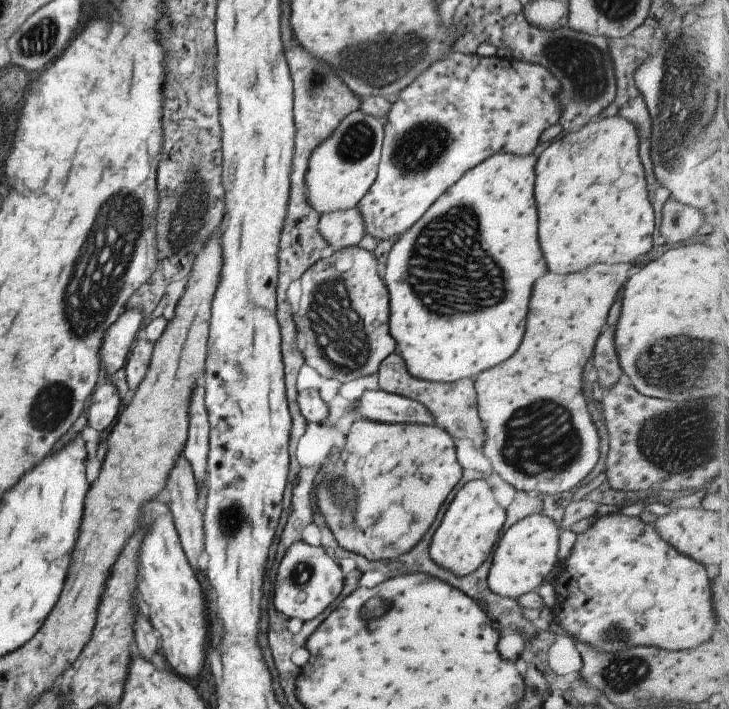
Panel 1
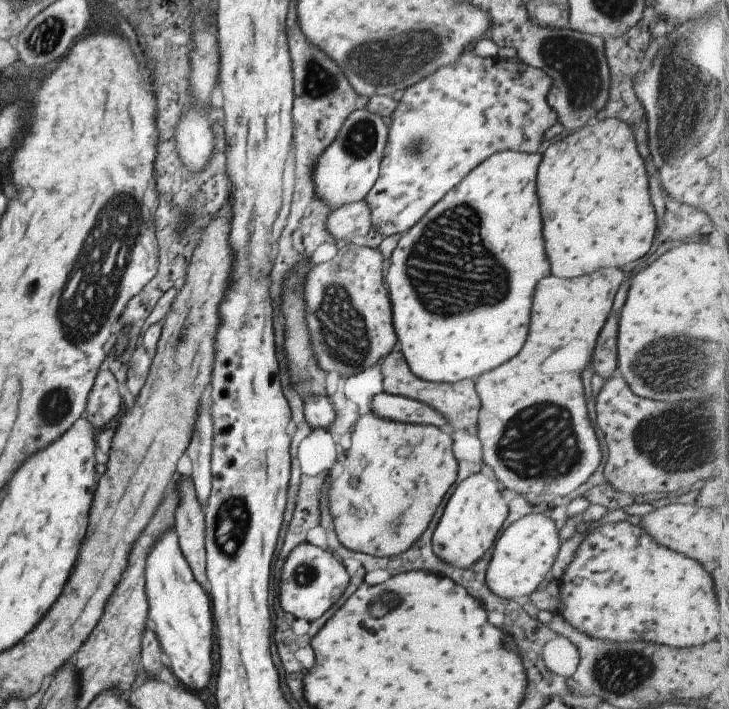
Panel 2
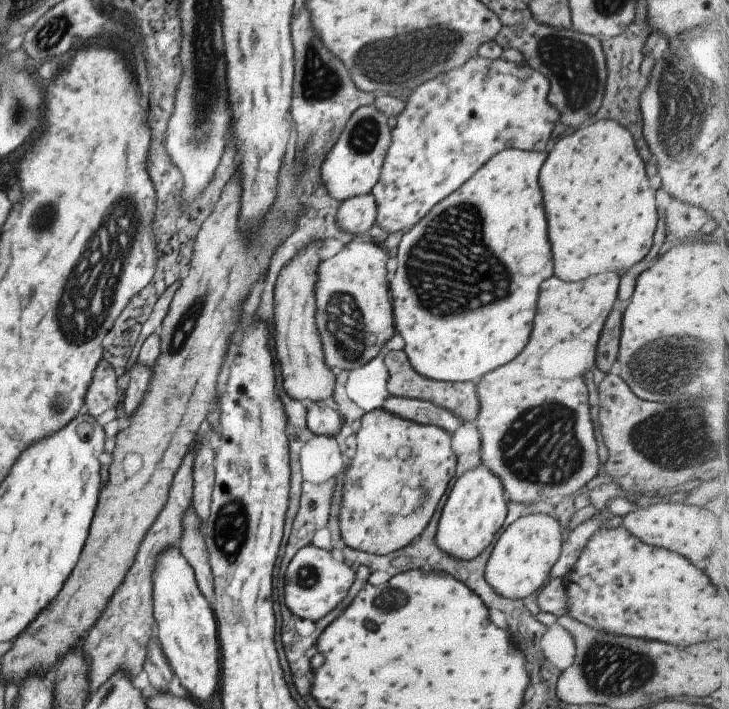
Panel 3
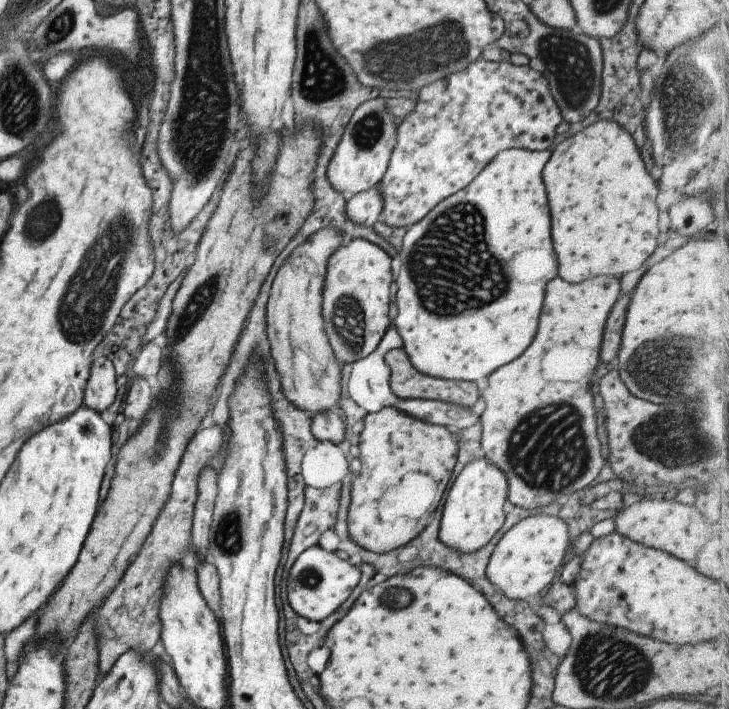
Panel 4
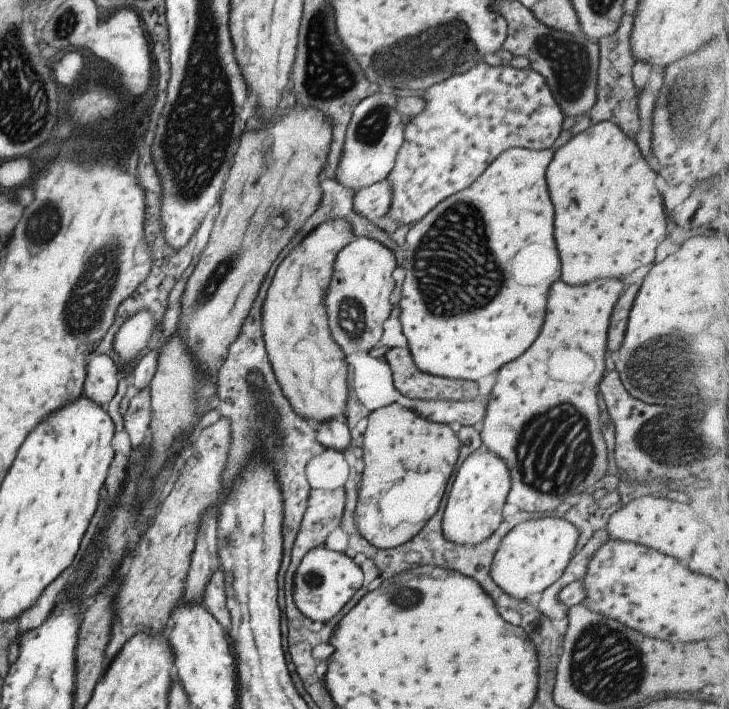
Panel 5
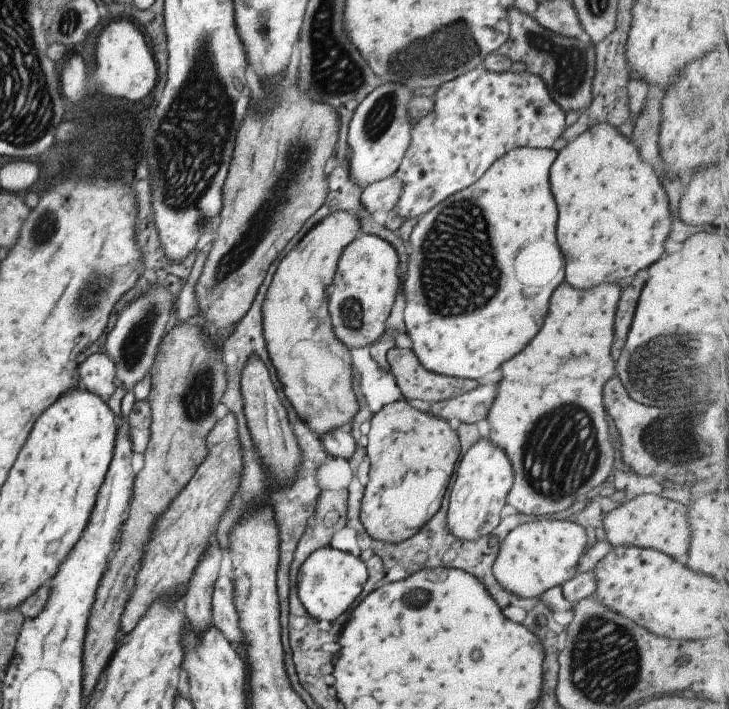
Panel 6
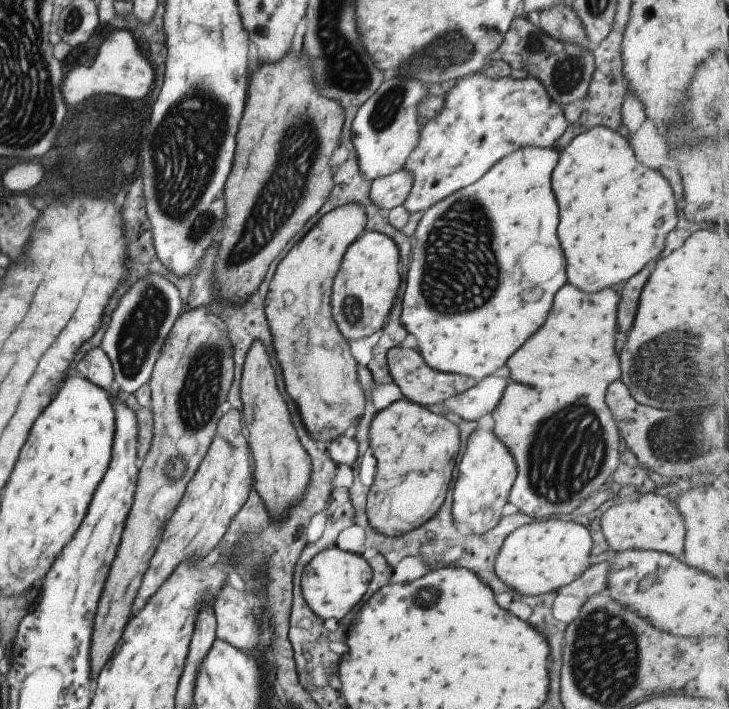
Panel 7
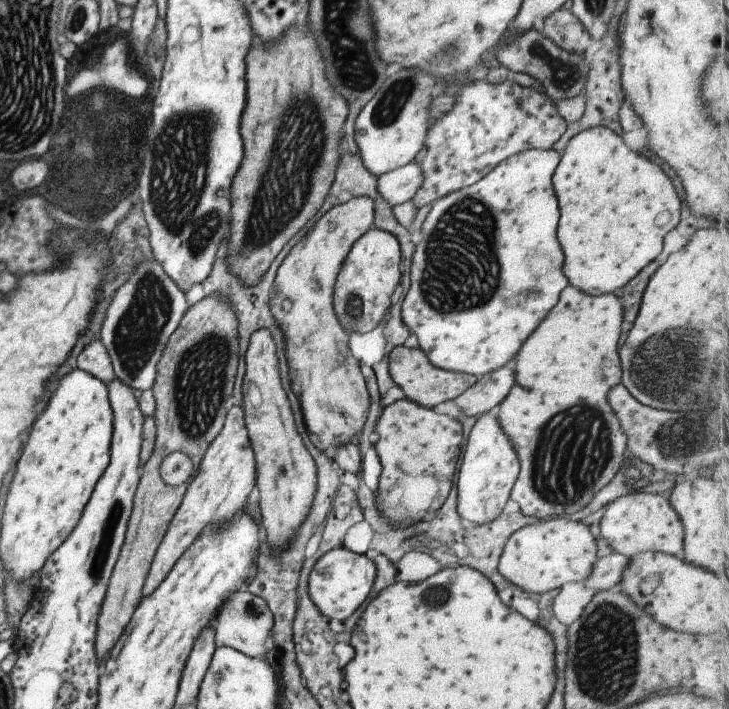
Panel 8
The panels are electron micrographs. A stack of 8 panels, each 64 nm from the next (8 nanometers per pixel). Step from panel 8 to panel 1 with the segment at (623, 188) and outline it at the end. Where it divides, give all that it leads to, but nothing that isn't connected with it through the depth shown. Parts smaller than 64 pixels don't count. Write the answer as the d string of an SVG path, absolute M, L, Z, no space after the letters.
M622 116L599 117L552 142L538 156L534 168L534 198L539 218L537 231L550 272L572 274L598 263L628 264L652 250L656 214L648 200L644 166L638 156L638 136L634 128L634 124Z

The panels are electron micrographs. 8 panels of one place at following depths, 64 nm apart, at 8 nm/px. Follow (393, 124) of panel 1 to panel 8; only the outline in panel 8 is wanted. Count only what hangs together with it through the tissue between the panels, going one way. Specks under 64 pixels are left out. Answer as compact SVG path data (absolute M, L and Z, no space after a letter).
M475 80L472 83L462 83L460 90L455 95L456 102L452 110L448 110L442 118L436 119L434 124L428 128L426 142L422 150L412 160L420 164L424 172L424 182L420 190L414 194L412 201L415 208L422 208L433 204L440 198L448 196L452 191L456 192L461 188L476 184L488 172L492 172L502 160L530 149L552 149L554 143L566 132L567 122L558 114L558 108L554 100L546 93L535 88L521 86L512 81L504 81L499 84L492 84L488 80Z

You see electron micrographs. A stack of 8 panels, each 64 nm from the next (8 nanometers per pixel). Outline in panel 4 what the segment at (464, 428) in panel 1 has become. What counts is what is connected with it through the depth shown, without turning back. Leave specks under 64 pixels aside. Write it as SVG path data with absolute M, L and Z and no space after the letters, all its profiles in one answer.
M403 348L390 349L386 352L385 361L391 372L390 388L392 388L392 392L394 392L398 398L430 399L433 401L448 402L448 404L454 404L454 406L470 408L470 410L472 410L472 406L478 401L478 398L480 398L478 386L475 382L439 379L418 372L410 362Z

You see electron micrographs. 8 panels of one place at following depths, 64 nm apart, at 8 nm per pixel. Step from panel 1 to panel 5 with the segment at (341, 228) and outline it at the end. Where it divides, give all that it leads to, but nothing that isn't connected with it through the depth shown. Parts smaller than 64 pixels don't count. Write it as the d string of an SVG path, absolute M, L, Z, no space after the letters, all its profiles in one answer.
M385 179L356 192L353 204L357 214L372 221L390 211L392 200L393 189L391 183Z

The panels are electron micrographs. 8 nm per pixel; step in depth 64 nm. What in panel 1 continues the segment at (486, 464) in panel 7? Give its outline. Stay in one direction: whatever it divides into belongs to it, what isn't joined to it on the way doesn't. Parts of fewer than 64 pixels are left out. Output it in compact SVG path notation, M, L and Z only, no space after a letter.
M480 479L464 484L448 504L443 520L434 532L429 546L430 558L440 568L450 570L456 576L472 574L492 554L502 531L507 527L506 517L507 509L498 504L490 482Z

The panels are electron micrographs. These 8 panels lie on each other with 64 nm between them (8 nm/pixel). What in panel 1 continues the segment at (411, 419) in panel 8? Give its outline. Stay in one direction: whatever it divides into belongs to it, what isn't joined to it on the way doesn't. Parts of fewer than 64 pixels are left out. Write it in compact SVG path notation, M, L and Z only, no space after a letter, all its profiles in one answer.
M356 418L345 447L335 462L324 464L316 478L317 506L336 542L370 562L397 559L410 552L430 530L440 506L462 478L462 466L454 454L454 442L438 425L380 424Z

